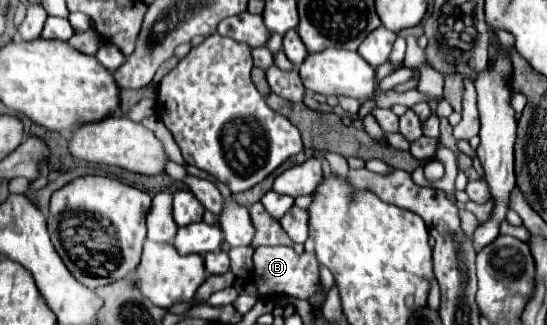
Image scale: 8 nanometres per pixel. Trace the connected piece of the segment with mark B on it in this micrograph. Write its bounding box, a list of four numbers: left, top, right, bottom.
[252,246,320,300]

